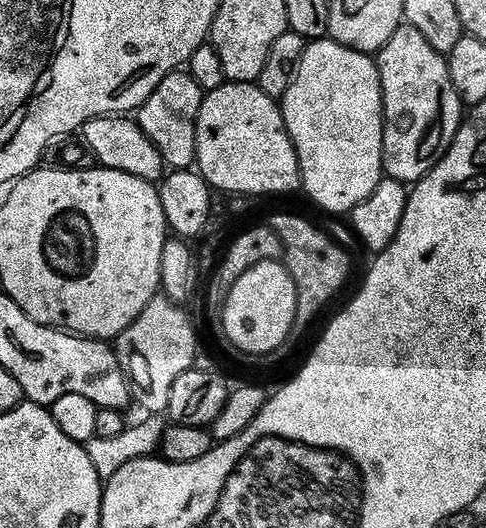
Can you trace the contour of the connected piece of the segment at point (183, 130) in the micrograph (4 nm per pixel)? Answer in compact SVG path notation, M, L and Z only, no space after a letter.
M184 68L172 69L143 99L143 103L135 110L135 120L143 135L155 143L155 151L159 151L162 162L170 170L187 169L196 162L195 155L195 123L199 119L199 107L203 91L195 79Z

